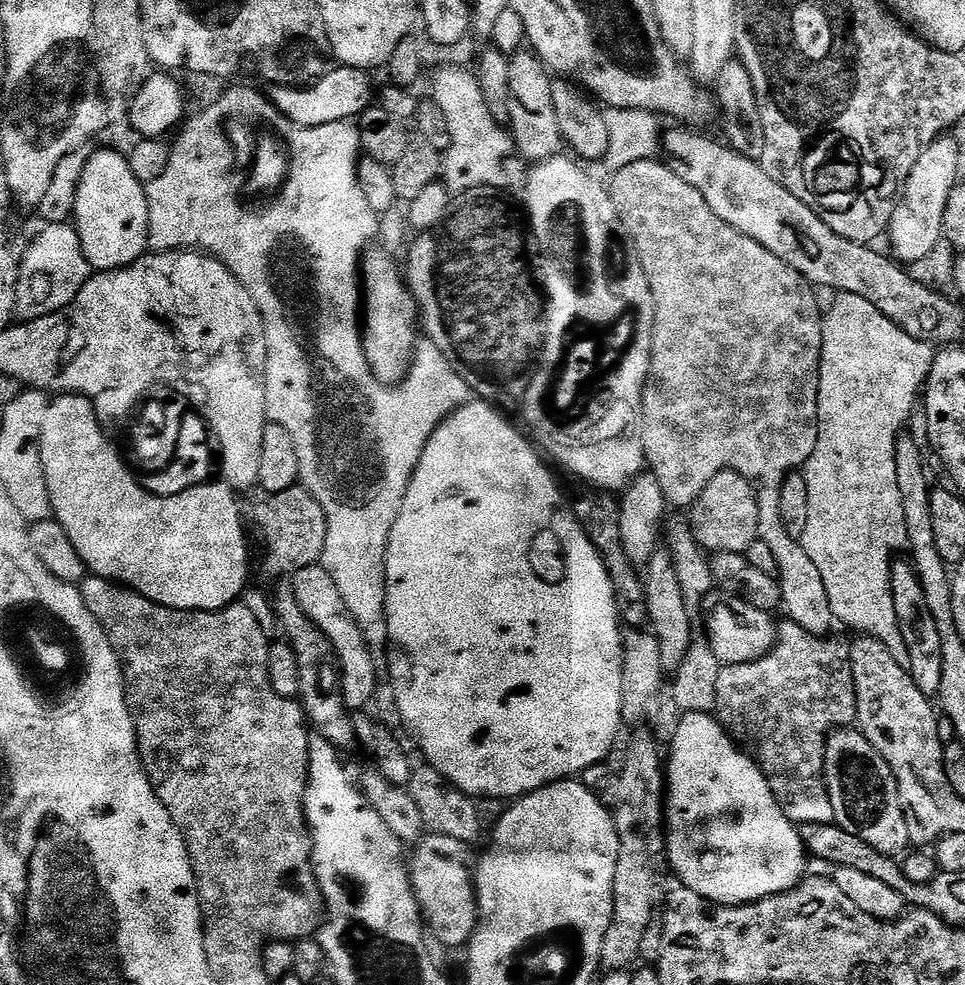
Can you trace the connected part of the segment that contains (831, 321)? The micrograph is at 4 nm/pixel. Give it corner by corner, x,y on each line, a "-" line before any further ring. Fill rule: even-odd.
849,292
837,295
837,300
832,305
827,305
822,316
822,346
820,347
820,385
818,386
818,442
810,454
810,458
802,465
802,475
808,491
808,517
806,518
806,530
798,538
804,545
804,552
818,566
818,574
822,574
822,586
826,586
826,594
830,598
833,617
844,624
849,624
856,634
872,636
883,642
890,650
894,659
903,661
904,639
900,633
900,625
896,622
896,611
892,601
892,578
890,575
890,563
888,555
895,548
905,547
906,525
904,523
904,510
898,490
898,478
896,477
896,441
901,435
904,423
908,420
908,412
917,411
918,401
922,396
922,389
928,378
928,371
932,368
933,349
925,341
915,340
910,334
906,334
890,318
886,318
870,302
866,302
860,296

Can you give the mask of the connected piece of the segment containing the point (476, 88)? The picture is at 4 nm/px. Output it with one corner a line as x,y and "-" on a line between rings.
440,68
432,76
430,98
442,111
447,133
450,134
450,142
442,160
445,187
454,194
464,194
475,188
505,190
514,187
522,160
514,154
511,135
491,117
480,92
479,79
464,68

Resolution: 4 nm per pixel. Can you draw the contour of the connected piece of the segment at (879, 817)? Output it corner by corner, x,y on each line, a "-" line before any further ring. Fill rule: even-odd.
849,726
833,731
824,741
824,782
834,806
835,824
884,855
895,857
910,844
910,821
900,802
896,776
870,746
863,732

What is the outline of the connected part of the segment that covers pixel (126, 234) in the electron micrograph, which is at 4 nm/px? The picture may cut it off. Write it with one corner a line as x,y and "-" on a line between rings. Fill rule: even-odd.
96,152
83,161
80,185
74,197
74,227
88,267
96,272
113,272
115,268
124,268
145,255
148,248
148,197
145,185
130,170
123,155

